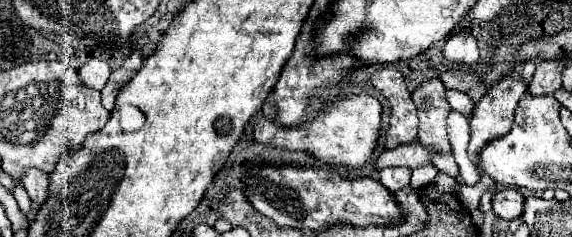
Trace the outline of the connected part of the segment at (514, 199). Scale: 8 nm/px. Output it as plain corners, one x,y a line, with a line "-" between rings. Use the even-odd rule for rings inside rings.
499,189
493,197
493,213
499,219
511,221
523,213
523,195
517,189

